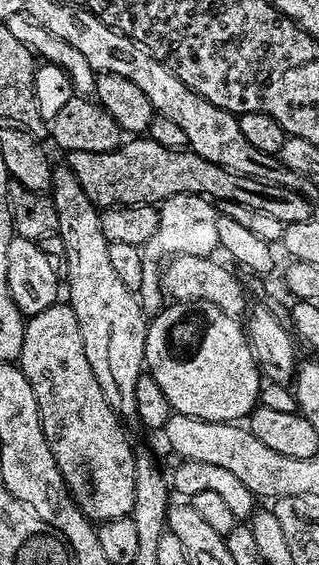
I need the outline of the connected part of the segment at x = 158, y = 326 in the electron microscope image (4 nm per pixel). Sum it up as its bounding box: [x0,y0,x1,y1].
[145,301,264,423]

